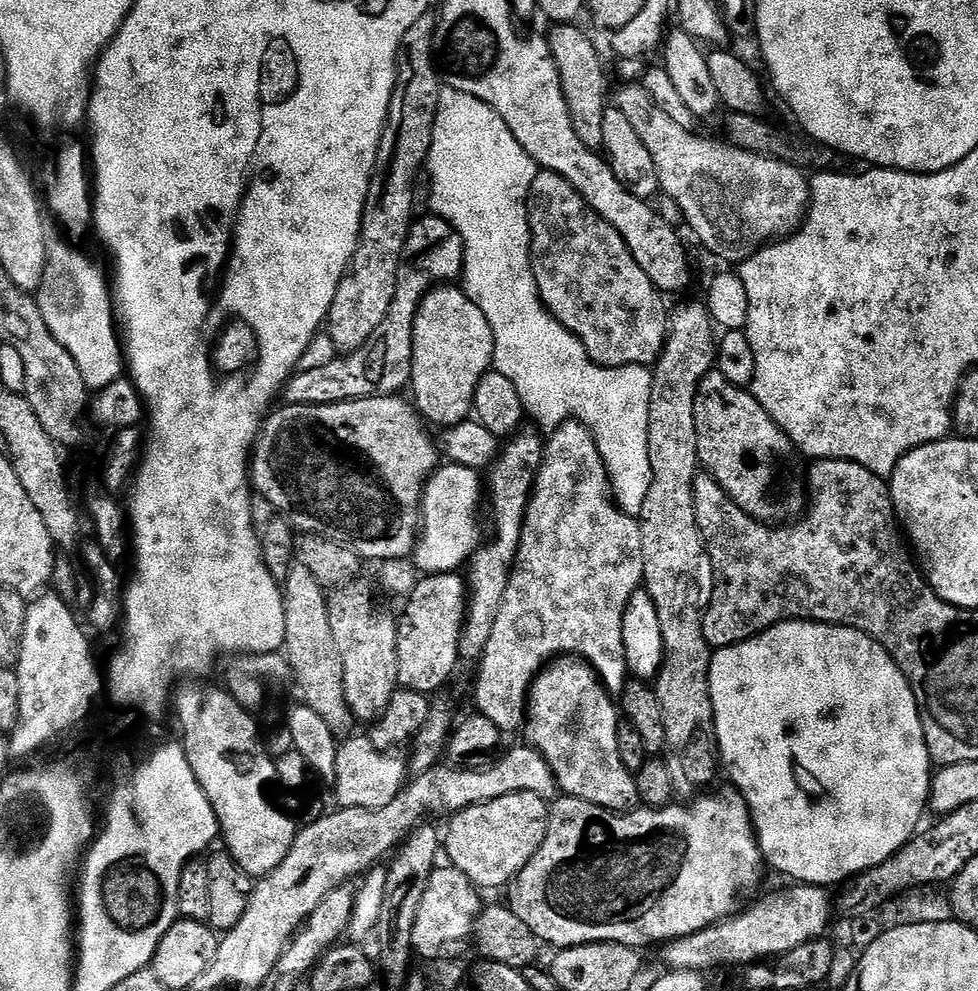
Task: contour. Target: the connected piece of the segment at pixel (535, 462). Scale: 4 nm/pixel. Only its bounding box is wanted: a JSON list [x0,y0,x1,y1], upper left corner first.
[459,430,544,661]

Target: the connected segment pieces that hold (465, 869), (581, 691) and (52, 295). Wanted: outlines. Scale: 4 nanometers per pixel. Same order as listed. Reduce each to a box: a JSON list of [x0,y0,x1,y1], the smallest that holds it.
[[442,792,550,889],[522,658,636,814],[34,256,126,390]]

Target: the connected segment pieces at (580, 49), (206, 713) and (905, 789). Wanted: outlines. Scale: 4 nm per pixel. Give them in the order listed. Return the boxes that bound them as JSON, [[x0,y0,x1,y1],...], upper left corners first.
[[547,22,606,150],[174,682,298,878],[708,620,934,886]]

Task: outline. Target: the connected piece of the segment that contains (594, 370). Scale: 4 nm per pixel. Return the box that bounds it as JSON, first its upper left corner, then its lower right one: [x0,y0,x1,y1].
[426,91,652,517]

